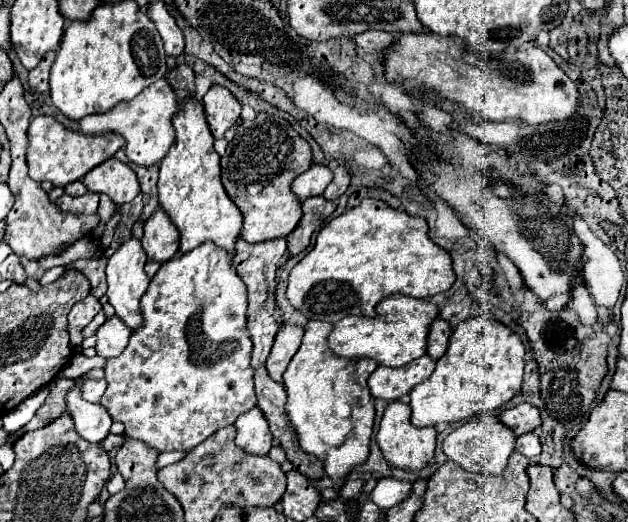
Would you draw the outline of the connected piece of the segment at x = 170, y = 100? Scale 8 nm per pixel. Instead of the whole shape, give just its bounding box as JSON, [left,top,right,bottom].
[78,79,178,165]

